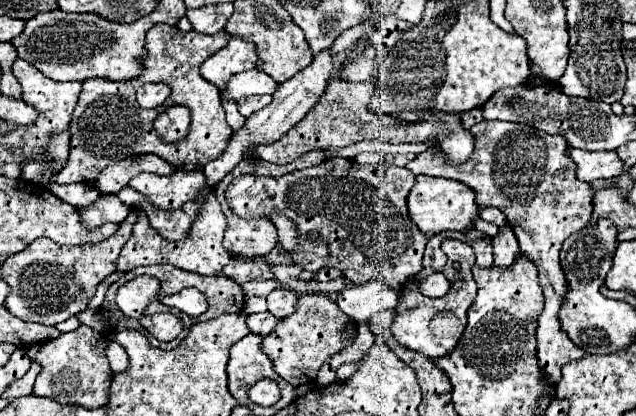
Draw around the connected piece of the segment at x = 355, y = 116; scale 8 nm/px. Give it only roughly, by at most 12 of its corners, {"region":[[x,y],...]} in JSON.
{"region":[[338,82],[254,156],[286,164],[362,140],[430,142],[448,164],[474,152],[456,112],[402,122],[372,112],[376,82]]}

